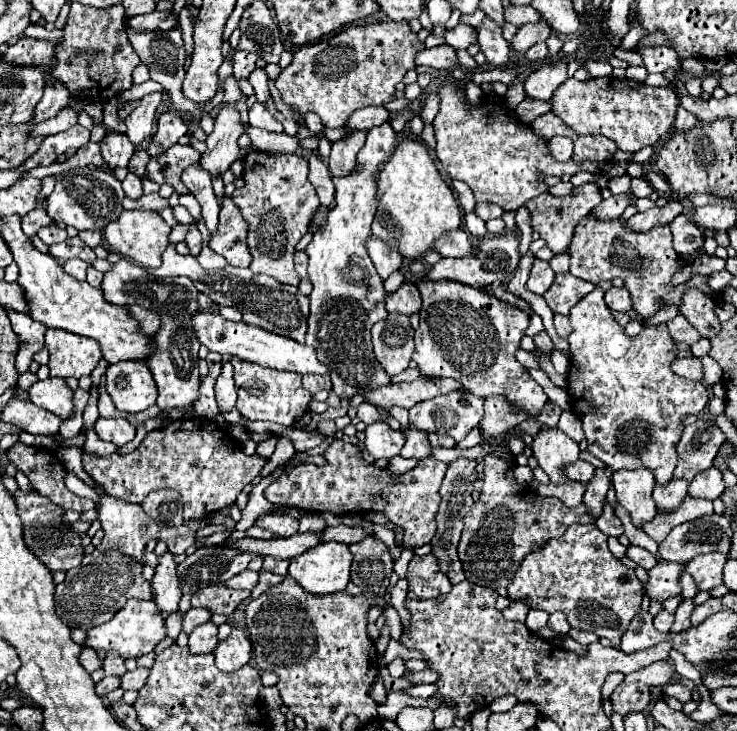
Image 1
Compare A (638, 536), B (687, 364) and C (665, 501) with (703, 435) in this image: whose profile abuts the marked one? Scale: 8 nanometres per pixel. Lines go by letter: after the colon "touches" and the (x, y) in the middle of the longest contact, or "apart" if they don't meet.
A: apart
B: apart
C: touches (682, 478)

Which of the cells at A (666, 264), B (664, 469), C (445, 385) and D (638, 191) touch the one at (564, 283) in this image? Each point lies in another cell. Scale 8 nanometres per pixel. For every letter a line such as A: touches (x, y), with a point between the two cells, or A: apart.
A: touches (581, 278)
B: touches (581, 298)
C: apart
D: apart

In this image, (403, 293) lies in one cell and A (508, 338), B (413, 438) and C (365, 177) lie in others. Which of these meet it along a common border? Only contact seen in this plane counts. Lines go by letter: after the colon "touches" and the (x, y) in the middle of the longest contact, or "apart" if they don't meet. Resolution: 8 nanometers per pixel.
A: touches (420, 295)
B: apart
C: touches (384, 303)

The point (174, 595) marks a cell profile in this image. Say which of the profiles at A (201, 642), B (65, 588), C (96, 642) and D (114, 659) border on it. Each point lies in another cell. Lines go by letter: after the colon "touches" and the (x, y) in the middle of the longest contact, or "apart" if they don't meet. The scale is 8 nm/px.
A: apart
B: touches (152, 590)
C: touches (158, 608)
D: apart

